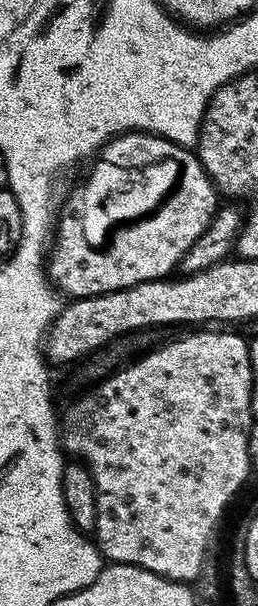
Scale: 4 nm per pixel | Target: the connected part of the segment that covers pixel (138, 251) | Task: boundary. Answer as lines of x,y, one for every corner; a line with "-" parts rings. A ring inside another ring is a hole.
123,132
122,135
114,137
100,149
90,166
90,173
87,174
86,181
75,186
70,200
64,201
63,204
61,201
60,211
56,216
56,235
48,249
48,279
59,293
70,298
99,296
108,294
112,290
124,290
128,286
136,286
140,282
169,277
173,273
170,271
173,268
175,271
181,265
188,246
192,246
192,242
196,242
196,238
200,238
200,234
204,234
204,230
213,222
214,213
220,207
220,193
214,183
210,181
210,175
198,161
197,155
187,145
177,144
151,132

